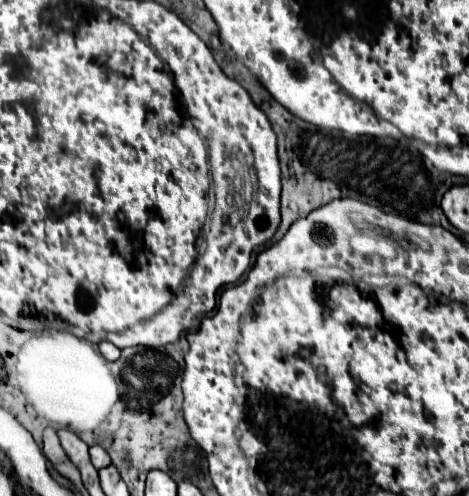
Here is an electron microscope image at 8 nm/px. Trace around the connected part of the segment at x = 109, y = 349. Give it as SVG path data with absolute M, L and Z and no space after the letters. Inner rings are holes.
M102 340L98 346L100 346L100 352L102 352L102 356L106 360L118 360L120 358L120 348L116 348L114 344L110 344L108 340Z

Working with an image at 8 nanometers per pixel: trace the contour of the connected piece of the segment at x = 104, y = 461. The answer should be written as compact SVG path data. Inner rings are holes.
M98 444L90 446L90 458L92 458L94 468L98 468L98 470L110 464L110 456L108 456L108 452L106 452L102 446L98 446Z

